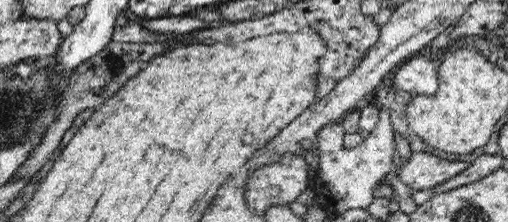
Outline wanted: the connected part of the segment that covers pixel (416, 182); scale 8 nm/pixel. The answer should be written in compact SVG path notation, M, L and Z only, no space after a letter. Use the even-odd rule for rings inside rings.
M437 152L415 153L404 163L399 176L405 185L416 191L433 189L463 173L470 162L450 161Z

